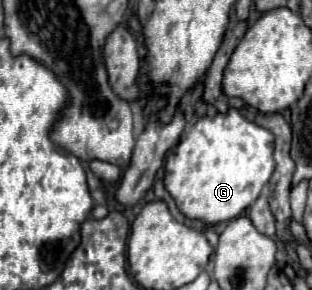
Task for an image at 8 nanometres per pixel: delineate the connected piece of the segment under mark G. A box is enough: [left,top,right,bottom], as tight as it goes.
[164,109,274,225]

